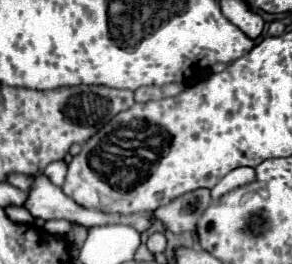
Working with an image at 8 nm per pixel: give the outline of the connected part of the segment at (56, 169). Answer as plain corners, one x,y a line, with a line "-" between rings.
55,161
55,163
47,165
43,173
47,175
47,179
49,179
49,181
51,181
53,185
61,187
61,185
63,185
63,181
65,181
65,173
67,173
67,165
65,165
63,161

